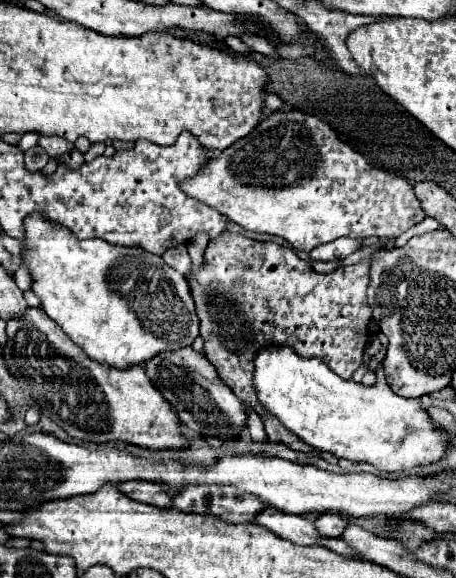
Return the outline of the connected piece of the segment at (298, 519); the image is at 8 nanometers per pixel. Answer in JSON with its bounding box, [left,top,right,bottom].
[255,510,359,556]

